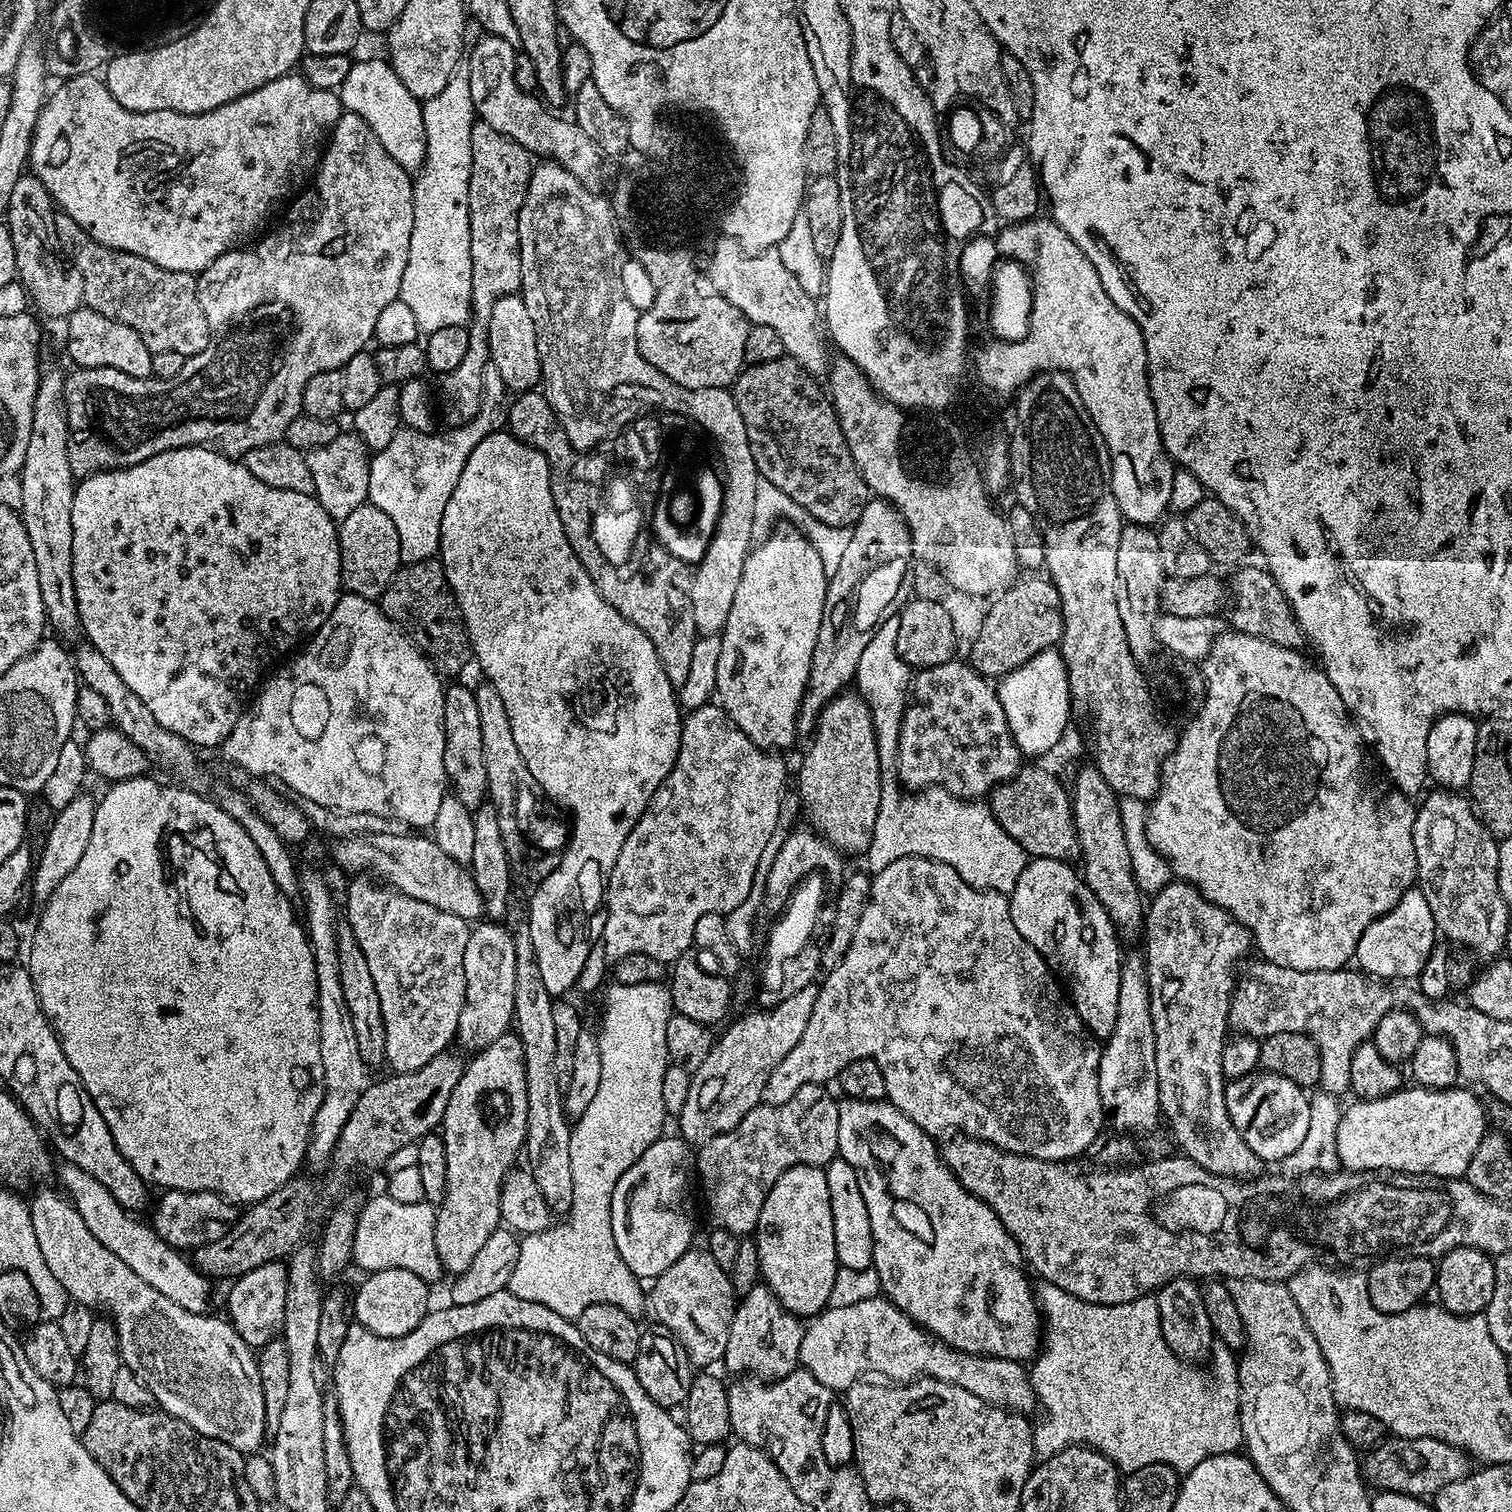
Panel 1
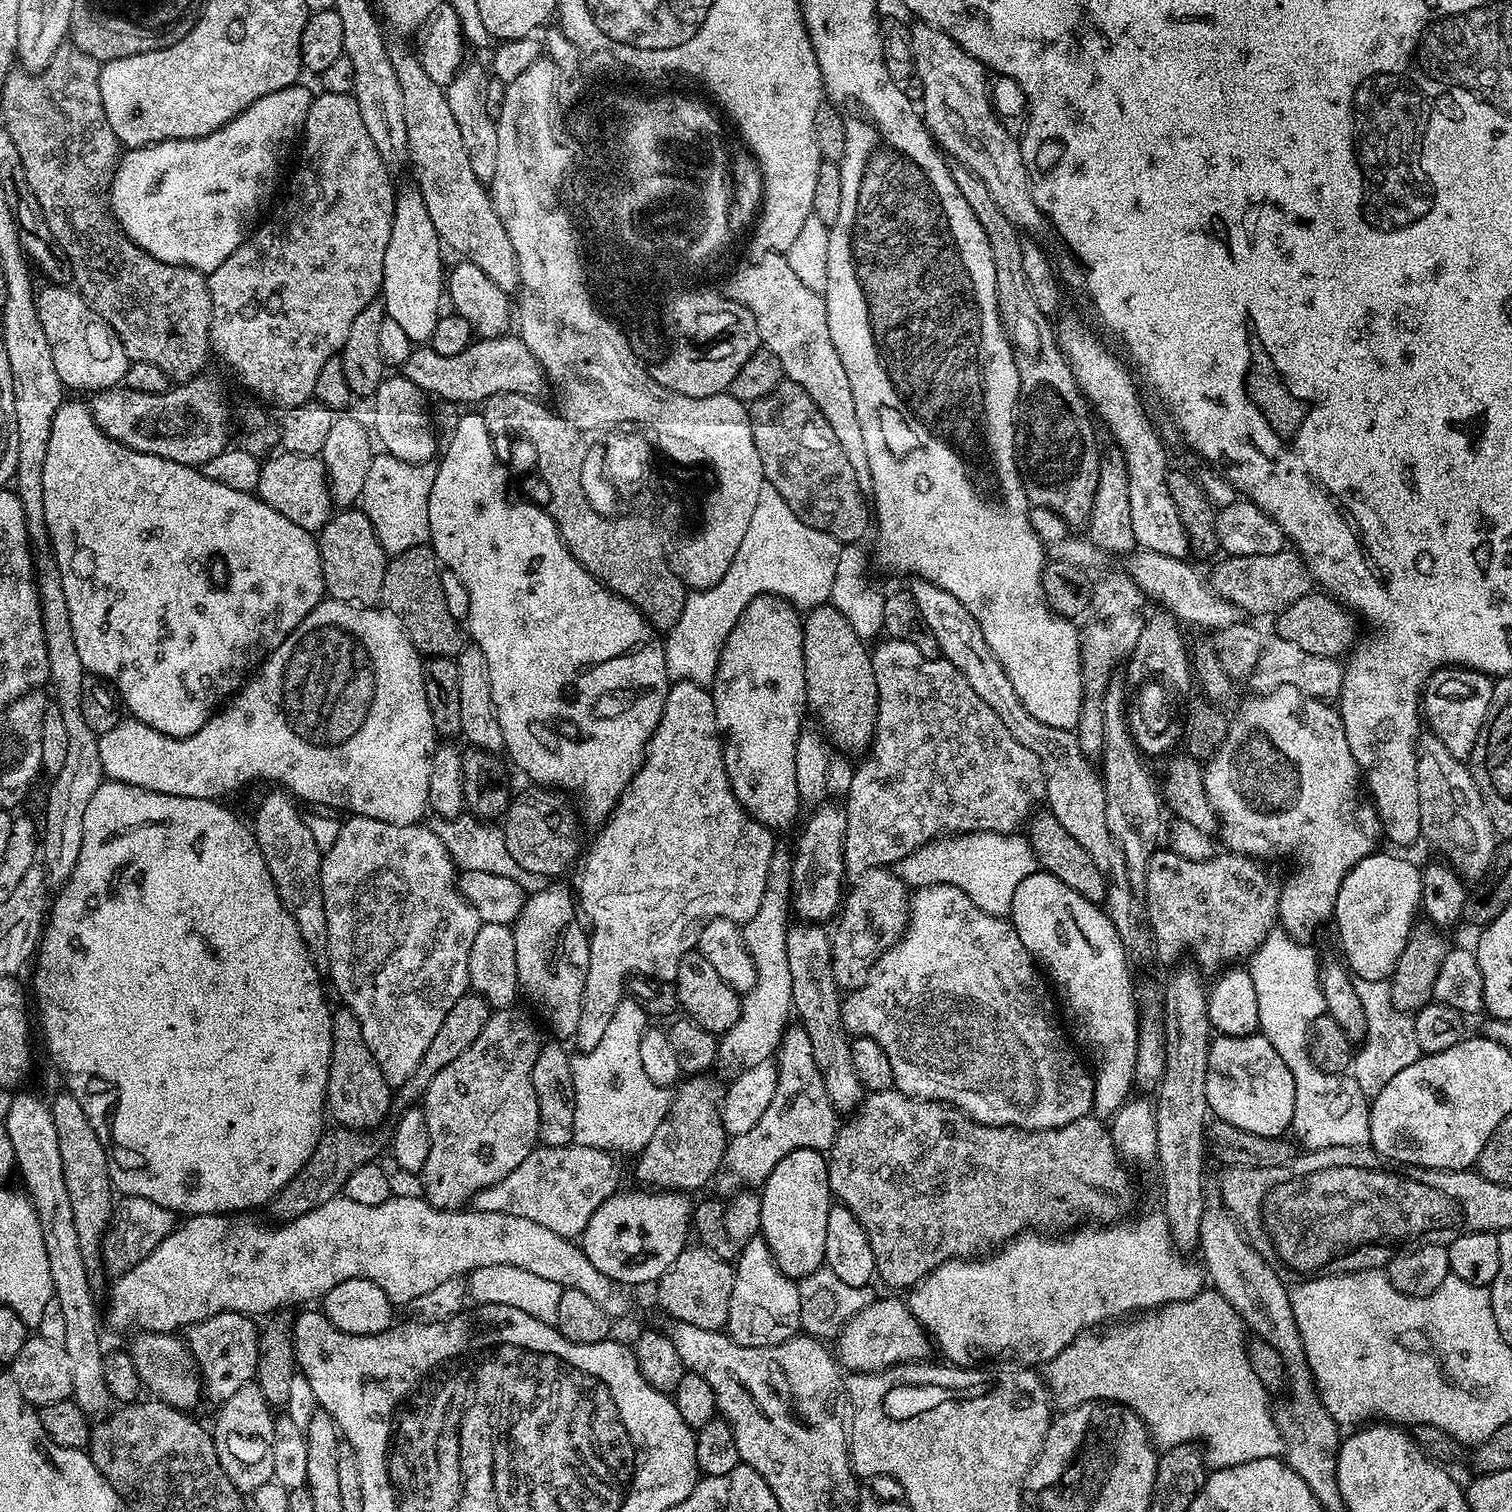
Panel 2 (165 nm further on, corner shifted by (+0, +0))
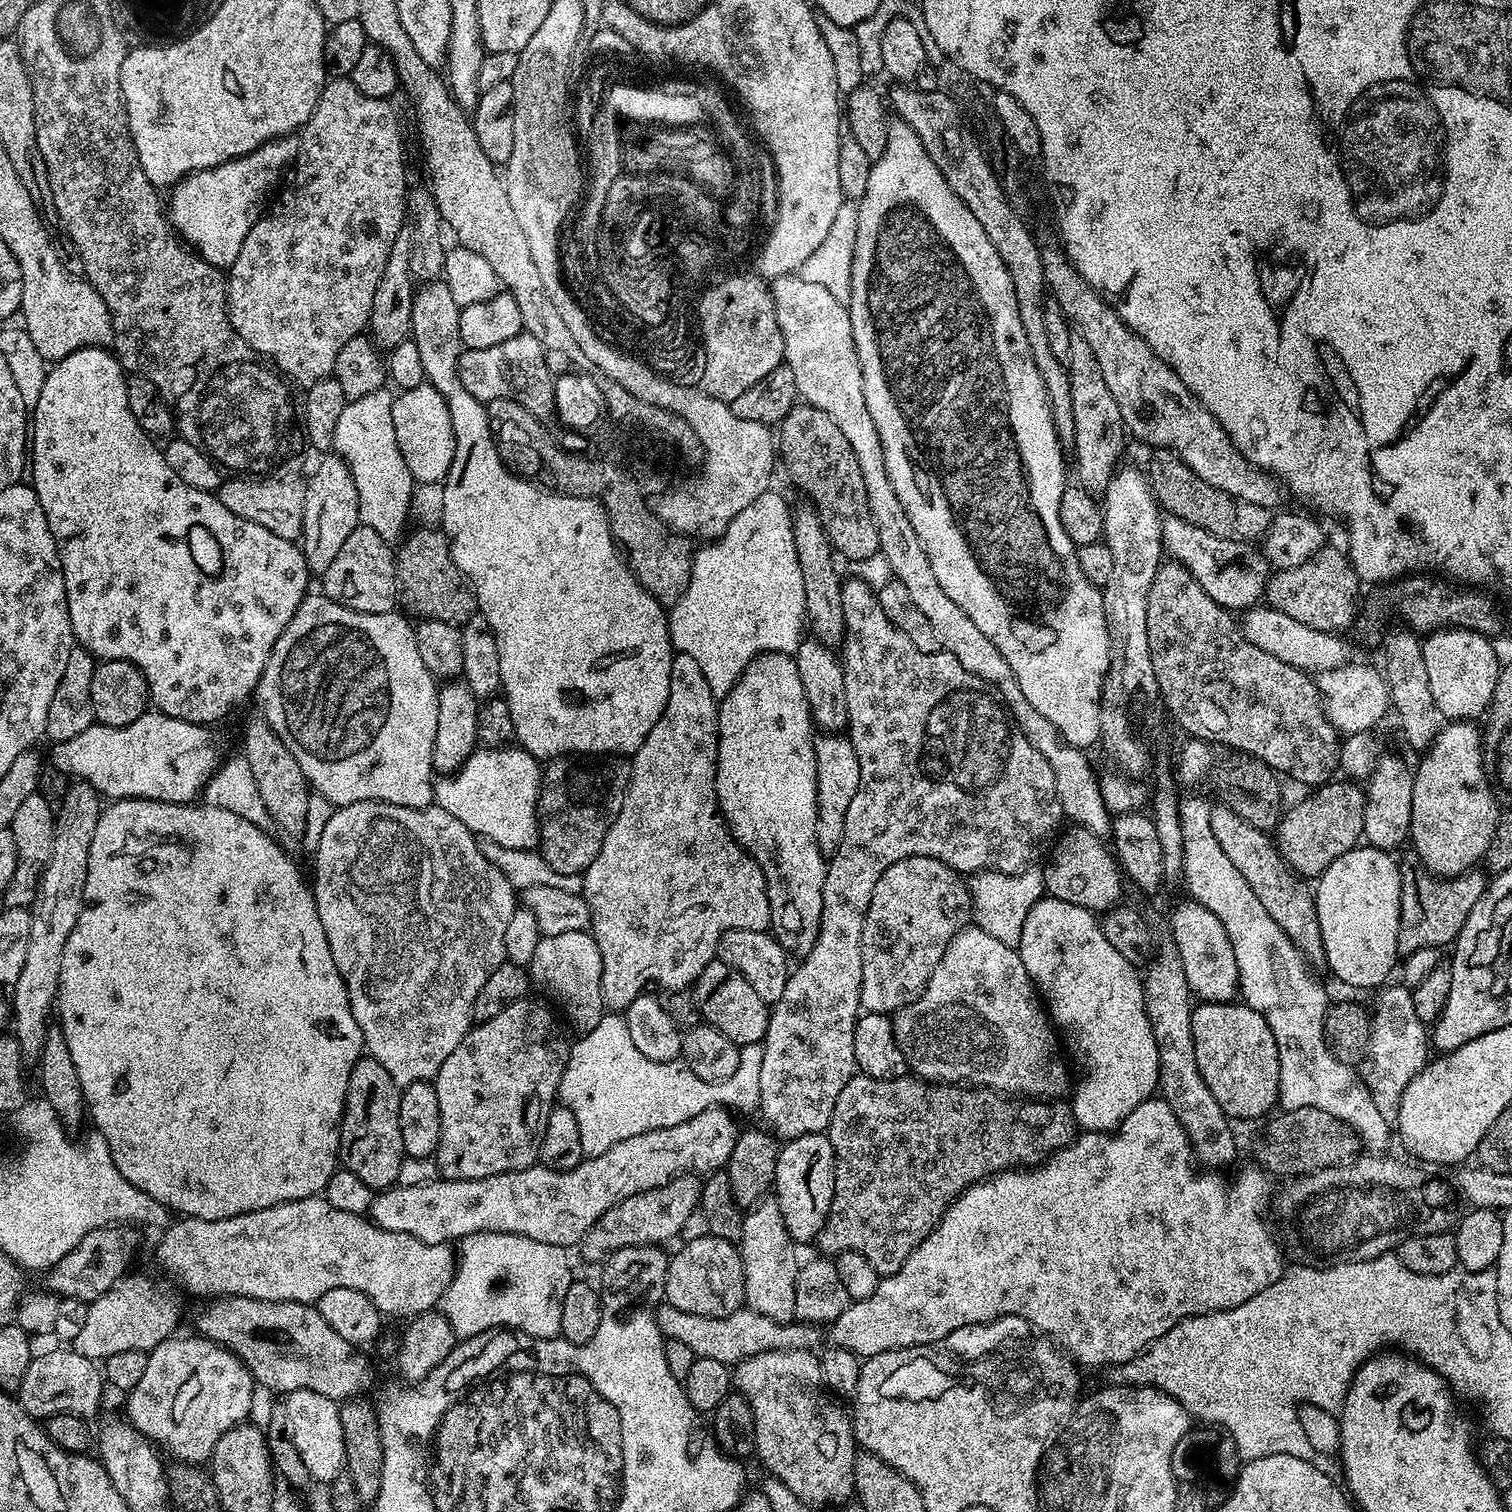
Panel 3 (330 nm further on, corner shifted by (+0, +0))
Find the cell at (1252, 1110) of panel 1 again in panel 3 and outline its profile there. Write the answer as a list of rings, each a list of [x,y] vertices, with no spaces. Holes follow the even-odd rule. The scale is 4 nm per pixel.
[[[1200,1002],[1192,1010],[1192,1030],[1198,1070],[1224,1113],[1233,1121],[1267,1117],[1280,1098],[1280,1063],[1266,1018],[1243,1002]]]

